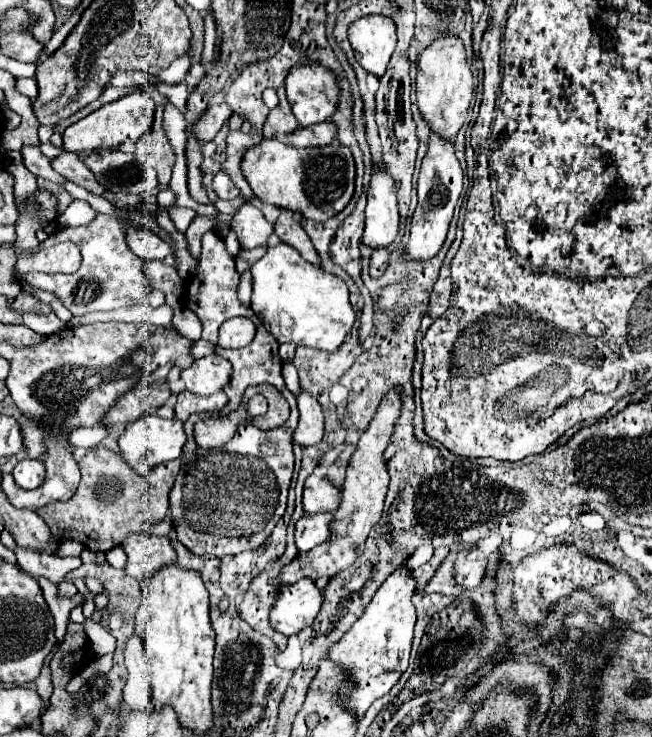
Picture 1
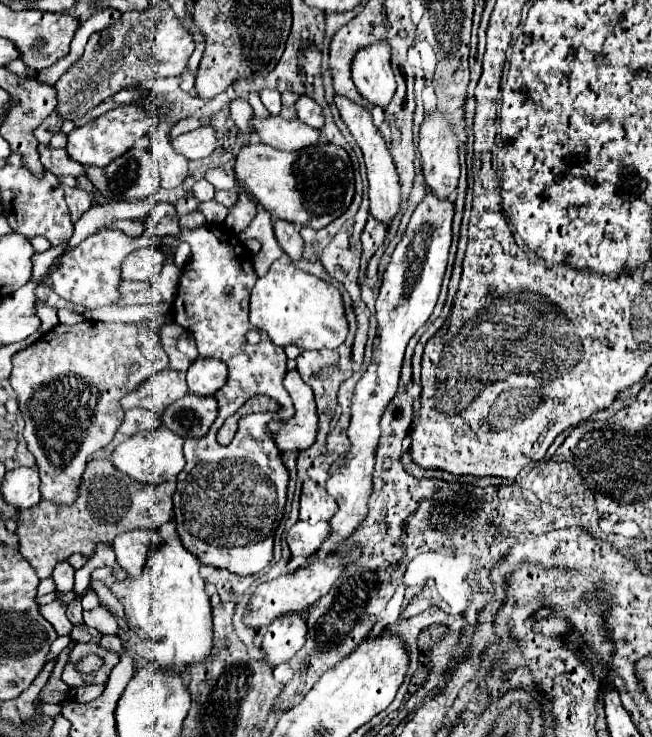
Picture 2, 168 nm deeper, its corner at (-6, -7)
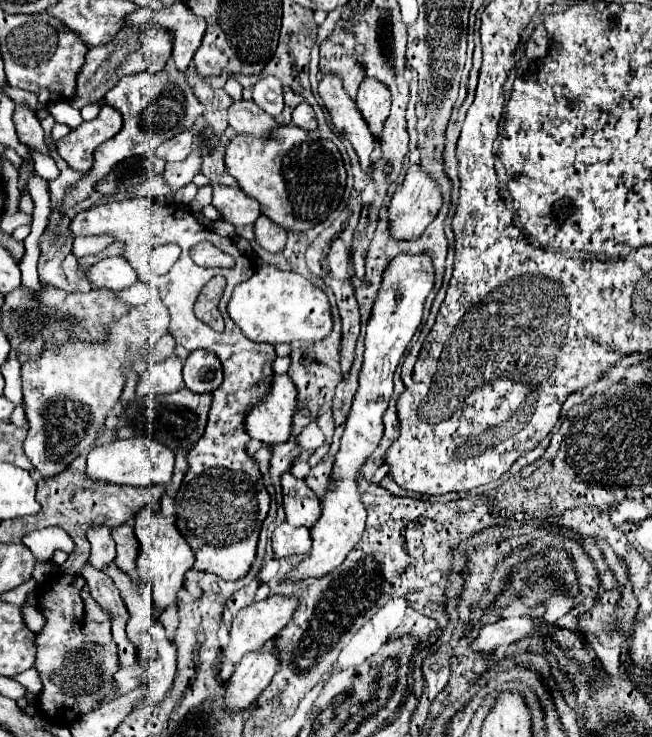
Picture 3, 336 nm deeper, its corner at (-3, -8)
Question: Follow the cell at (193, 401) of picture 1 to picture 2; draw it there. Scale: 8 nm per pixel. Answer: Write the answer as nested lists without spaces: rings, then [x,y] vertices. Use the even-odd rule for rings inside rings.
[[[187,394],[165,408],[161,424],[181,438],[201,438],[217,418],[217,400]]]

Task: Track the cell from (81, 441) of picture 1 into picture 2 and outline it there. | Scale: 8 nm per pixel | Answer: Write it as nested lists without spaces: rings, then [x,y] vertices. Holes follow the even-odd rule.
[[[131,408],[129,412],[125,412],[125,420],[123,420],[119,432],[131,436],[131,434],[137,434],[141,430],[153,430],[157,426],[161,426],[157,414],[143,410],[143,408]]]

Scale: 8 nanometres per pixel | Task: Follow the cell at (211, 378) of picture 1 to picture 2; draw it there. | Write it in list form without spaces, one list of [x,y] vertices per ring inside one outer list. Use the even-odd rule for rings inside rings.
[[[197,358],[187,370],[189,392],[199,396],[213,396],[227,380],[227,366],[215,358]]]

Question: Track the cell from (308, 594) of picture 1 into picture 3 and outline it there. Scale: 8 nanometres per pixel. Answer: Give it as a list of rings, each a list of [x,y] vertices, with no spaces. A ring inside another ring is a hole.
[[[276,639],[266,641],[256,653],[246,653],[228,681],[228,711],[246,709],[268,687],[278,667],[280,659],[276,657]]]

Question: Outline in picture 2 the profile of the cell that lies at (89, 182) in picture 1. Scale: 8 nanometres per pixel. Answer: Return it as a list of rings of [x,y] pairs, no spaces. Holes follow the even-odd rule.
[[[37,144],[37,152],[43,168],[51,170],[55,176],[61,176],[61,174],[79,176],[81,172],[85,172],[85,168],[81,164],[75,164],[75,160],[71,160],[65,150],[55,150],[49,144]]]

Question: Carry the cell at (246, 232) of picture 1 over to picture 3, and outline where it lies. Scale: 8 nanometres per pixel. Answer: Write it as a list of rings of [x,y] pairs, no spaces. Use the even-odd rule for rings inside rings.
[[[212,183],[214,197],[212,205],[220,211],[224,221],[232,223],[234,227],[254,223],[260,215],[260,205],[254,197],[248,197],[240,187],[226,187]]]

